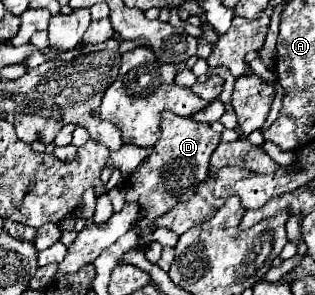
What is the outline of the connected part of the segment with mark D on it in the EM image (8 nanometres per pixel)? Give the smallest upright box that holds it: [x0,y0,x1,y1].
[126,110,220,250]

